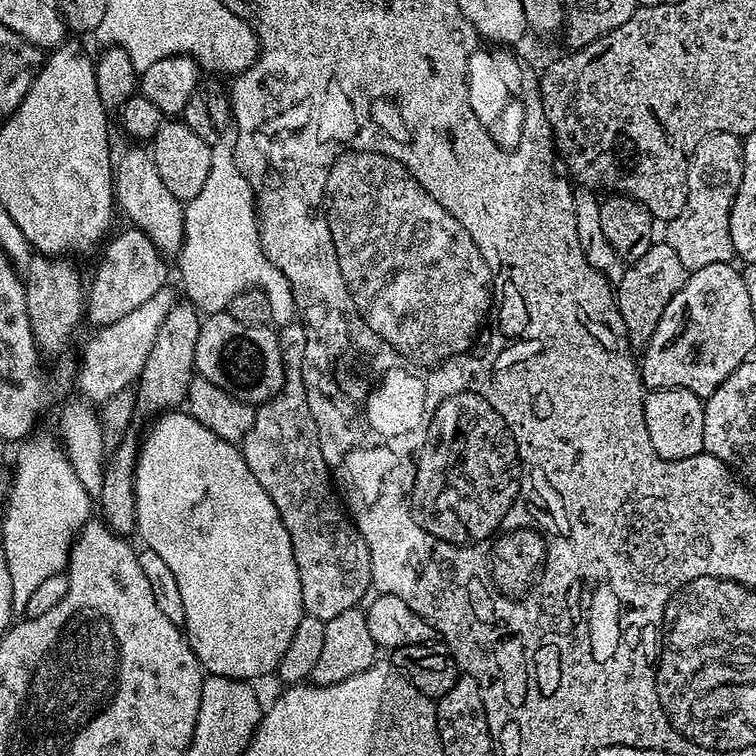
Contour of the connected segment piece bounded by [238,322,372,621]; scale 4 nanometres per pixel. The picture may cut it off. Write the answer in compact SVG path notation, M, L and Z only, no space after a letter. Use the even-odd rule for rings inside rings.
M299 322L279 326L280 349L284 363L284 385L274 398L256 408L254 426L239 441L238 447L244 455L250 474L258 478L262 490L270 494L278 514L290 534L294 550L294 562L298 566L298 578L302 582L302 602L307 615L319 620L329 620L342 610L357 607L364 600L366 590L372 586L370 574L370 550L362 534L352 523L337 489L334 487L332 473L328 471L322 458L318 442L318 426L308 409L306 390L302 382L302 358L306 354L306 330Z

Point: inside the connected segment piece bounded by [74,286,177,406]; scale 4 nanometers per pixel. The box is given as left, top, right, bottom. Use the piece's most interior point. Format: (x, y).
(113, 357)

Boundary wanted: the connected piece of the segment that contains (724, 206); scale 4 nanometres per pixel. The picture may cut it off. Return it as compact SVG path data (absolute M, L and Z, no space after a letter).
M710 132L698 142L688 162L688 183L683 193L684 208L674 219L667 221L666 243L678 254L682 266L695 270L702 266L714 266L714 262L729 263L733 259L732 239L730 238L730 210L742 182L744 165L744 142L741 137L725 132Z

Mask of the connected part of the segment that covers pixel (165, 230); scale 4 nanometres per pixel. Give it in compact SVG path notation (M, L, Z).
M142 146L132 147L136 148L126 151L114 166L113 195L117 205L128 216L128 222L142 229L163 255L177 255L183 244L185 230L183 201L176 199L163 185L151 151Z

